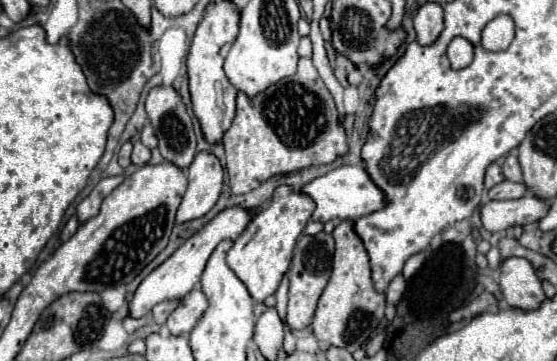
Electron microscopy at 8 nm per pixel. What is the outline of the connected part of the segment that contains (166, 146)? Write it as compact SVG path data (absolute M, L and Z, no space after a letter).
M172 86L152 88L146 98L146 112L156 130L158 150L160 150L162 158L166 162L172 162L174 166L180 166L182 170L186 170L192 164L192 158L196 156L196 136L192 130L192 118L186 112L180 94Z

